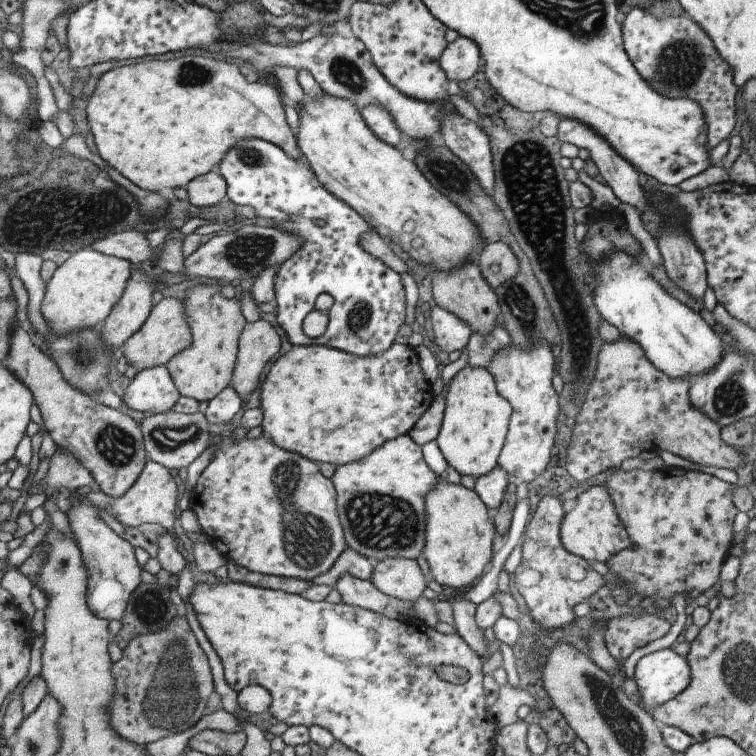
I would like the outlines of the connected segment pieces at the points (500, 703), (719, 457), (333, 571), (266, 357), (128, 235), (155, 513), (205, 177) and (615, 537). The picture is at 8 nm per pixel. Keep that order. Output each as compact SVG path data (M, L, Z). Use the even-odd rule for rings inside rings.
M506 683L498 686L497 700L493 702L487 712L490 714L490 718L495 720L497 727L503 727L514 724L517 720L517 708L521 705L529 706L532 710L532 716L536 714L536 709L533 707L533 698L521 688Z
M621 335L615 342L603 343L597 354L593 380L589 382L585 392L585 402L581 404L572 427L564 470L575 483L580 483L605 470L619 468L623 460L635 458L644 450L656 449L674 453L695 464L736 471L742 466L744 453L721 441L721 427L690 403L689 390L689 375L667 377L645 358L641 346L636 341Z
M348 548L343 550L329 571L313 578L310 583L313 586L328 585L332 589L343 572L347 572L350 576L361 581L369 582L372 571L372 562L370 560Z
M260 319L243 326L234 372L228 385L243 403L253 390L258 389L261 370L275 358L279 348L279 336L269 322Z
M135 230L107 234L103 238L97 238L95 242L91 242L89 248L105 256L127 260L132 267L149 258L154 258L153 248L149 246L145 235Z
M148 459L137 480L123 496L112 498L99 491L87 494L85 500L99 504L97 508L103 508L109 516L113 516L119 524L127 528L137 528L144 523L156 523L171 532L177 506L177 482L177 479L171 478L169 470Z
M210 170L187 182L184 188L187 190L187 201L199 208L219 204L226 195L226 181Z
M603 485L579 492L575 499L575 507L564 514L560 525L559 535L564 550L587 562L607 563L611 556L632 546Z

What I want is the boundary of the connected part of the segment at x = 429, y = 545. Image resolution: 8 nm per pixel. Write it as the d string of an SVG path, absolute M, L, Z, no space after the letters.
M445 474L436 476L436 488L424 497L426 507L426 534L422 555L429 565L429 577L438 585L456 591L474 585L493 557L491 544L496 529L492 513L483 505L479 496L460 484L449 484Z

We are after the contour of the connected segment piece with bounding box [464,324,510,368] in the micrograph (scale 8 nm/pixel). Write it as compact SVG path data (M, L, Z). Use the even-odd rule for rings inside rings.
M495 324L495 328L489 331L487 336L481 334L470 334L467 345L468 366L471 368L485 367L489 364L491 356L499 350L509 346L510 338L504 330L502 324Z

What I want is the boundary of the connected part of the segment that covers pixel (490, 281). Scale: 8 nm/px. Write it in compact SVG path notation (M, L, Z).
M503 242L485 245L476 266L485 283L493 290L517 276L519 266L513 252Z

